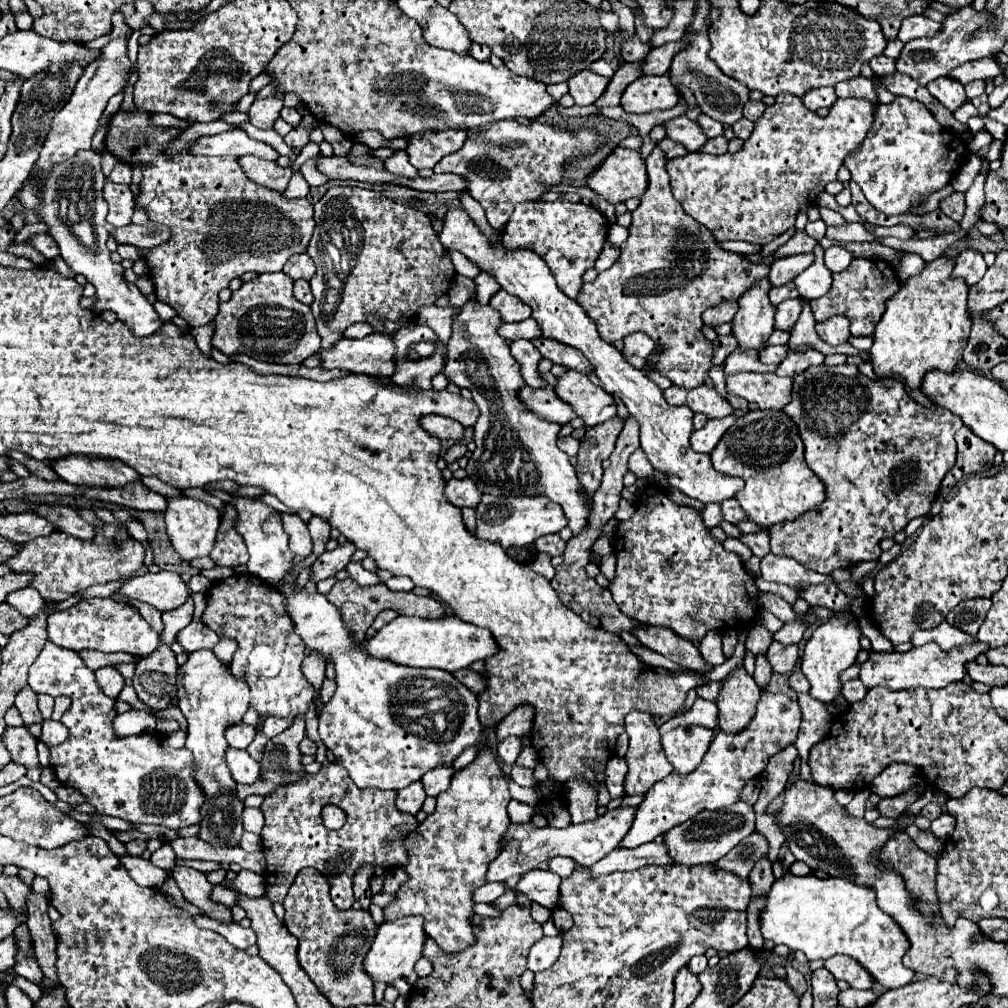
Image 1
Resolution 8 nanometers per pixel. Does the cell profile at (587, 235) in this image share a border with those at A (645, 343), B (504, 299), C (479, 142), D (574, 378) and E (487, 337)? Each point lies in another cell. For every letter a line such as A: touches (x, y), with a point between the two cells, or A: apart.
A: apart
B: apart
C: touches (514, 207)
D: apart
E: apart

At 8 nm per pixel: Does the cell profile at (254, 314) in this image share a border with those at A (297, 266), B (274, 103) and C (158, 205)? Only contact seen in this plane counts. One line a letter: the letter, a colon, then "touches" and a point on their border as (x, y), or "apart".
A: touches (288, 275)
B: apart
C: touches (271, 272)

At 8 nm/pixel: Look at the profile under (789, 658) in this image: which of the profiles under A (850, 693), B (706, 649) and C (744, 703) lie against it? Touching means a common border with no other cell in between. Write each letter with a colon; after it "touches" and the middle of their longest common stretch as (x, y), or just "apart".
A: apart
B: apart
C: apart

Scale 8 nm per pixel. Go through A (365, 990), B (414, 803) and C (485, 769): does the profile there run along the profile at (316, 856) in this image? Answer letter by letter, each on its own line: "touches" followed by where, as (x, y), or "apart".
A: touches (328, 882)
B: touches (399, 810)
C: touches (404, 847)

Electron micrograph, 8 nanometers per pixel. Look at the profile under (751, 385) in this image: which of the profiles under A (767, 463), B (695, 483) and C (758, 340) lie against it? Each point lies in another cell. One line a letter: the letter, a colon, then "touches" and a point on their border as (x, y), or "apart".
A: touches (770, 408)
B: apart
C: apart

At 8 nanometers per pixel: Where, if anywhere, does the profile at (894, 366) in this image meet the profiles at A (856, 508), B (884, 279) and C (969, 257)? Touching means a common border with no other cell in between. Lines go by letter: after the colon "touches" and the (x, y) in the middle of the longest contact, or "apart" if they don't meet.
A: touches (895, 378)
B: touches (885, 308)
C: touches (957, 277)

